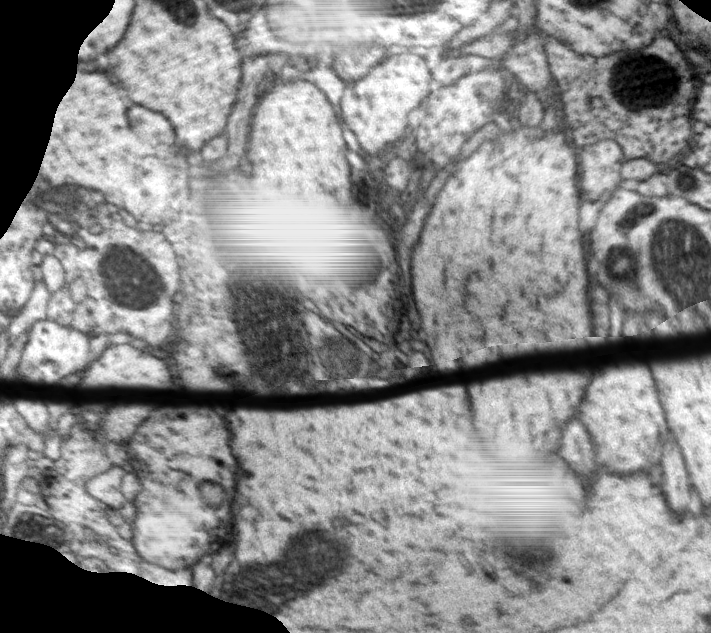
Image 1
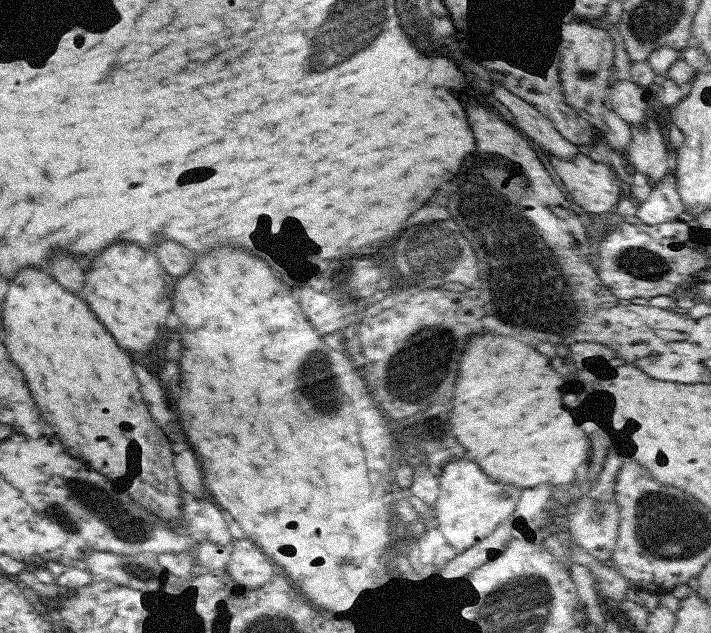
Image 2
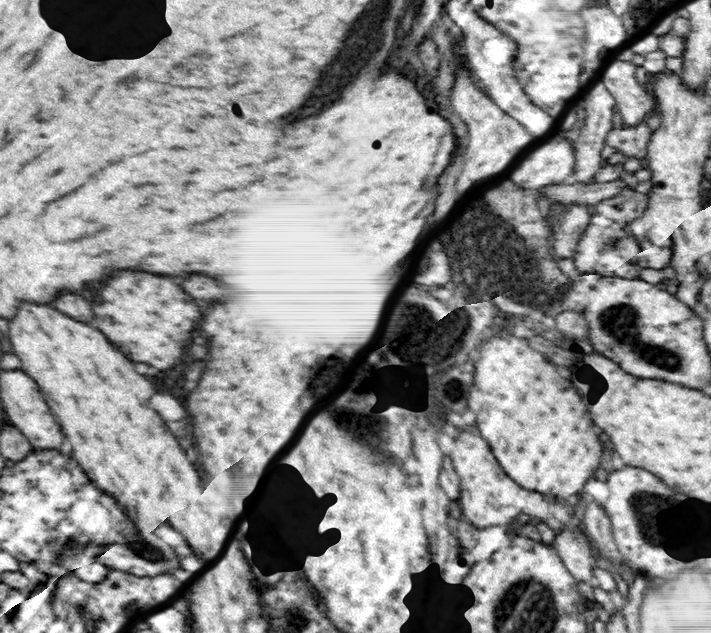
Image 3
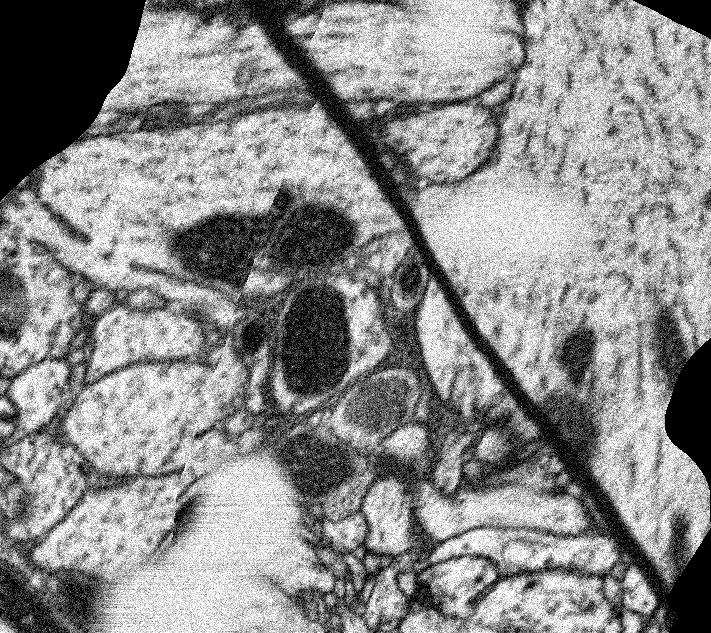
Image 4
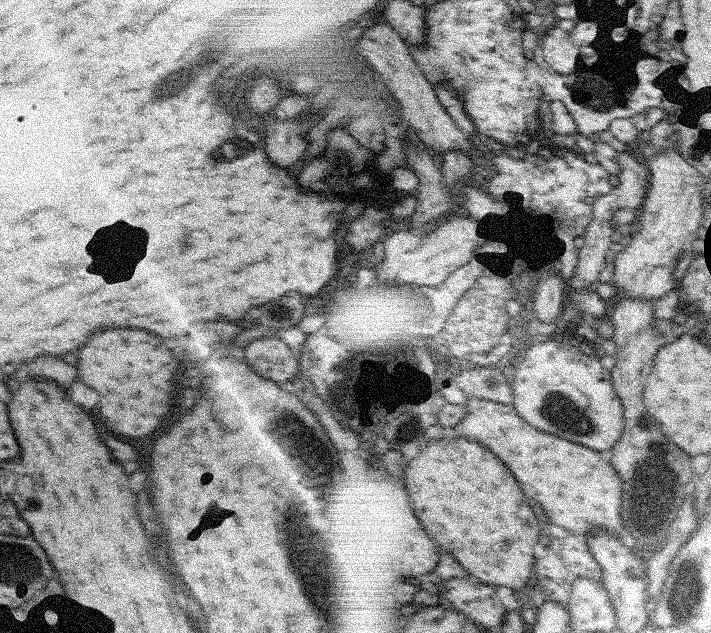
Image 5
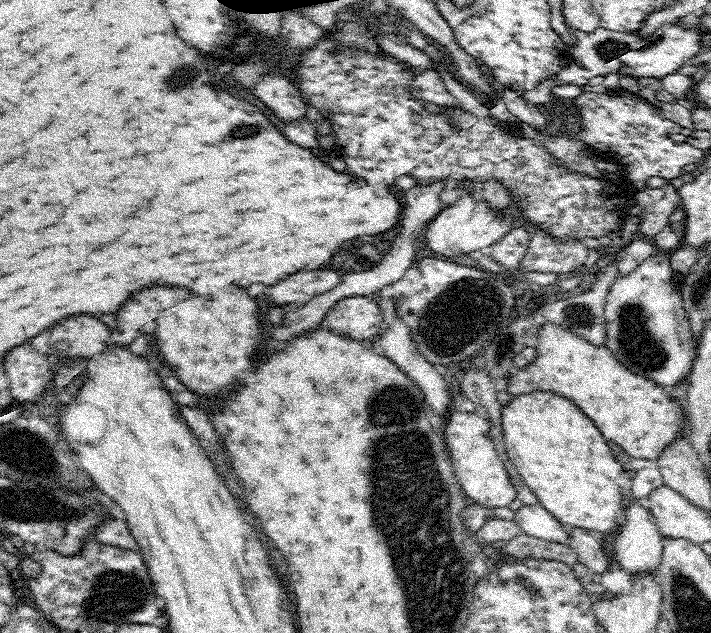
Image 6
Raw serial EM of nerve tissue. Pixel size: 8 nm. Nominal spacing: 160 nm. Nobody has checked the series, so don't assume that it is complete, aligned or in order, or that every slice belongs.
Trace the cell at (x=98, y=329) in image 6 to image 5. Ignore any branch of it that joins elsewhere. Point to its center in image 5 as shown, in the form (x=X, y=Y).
(x=47, y=367)

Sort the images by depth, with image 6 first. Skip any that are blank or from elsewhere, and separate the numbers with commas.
6, 5, 4, 3, 2, 1

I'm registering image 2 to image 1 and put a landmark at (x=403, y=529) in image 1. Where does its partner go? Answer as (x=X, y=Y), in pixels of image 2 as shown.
(x=291, y=102)

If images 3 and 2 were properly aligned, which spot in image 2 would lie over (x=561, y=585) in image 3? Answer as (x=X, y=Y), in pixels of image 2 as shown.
(x=559, y=589)

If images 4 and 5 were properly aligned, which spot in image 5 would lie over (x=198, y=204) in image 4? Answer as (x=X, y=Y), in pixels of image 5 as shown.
(x=286, y=582)

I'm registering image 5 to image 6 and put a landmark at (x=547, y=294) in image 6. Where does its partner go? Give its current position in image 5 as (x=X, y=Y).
(x=464, y=357)

